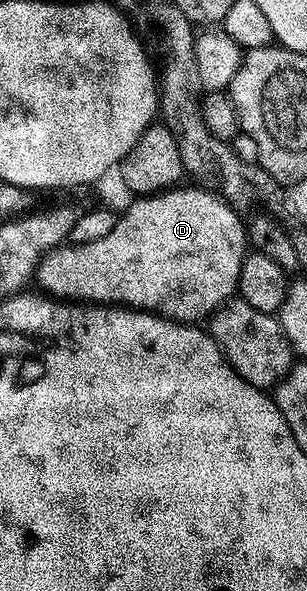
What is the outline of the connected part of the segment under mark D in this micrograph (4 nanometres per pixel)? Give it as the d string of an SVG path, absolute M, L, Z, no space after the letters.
M175 186L161 194L141 197L137 202L134 202L138 204L131 206L130 212L126 212L120 218L115 219L112 231L96 242L62 246L43 256L40 265L41 291L46 294L57 294L59 297L67 298L72 302L128 302L129 307L135 310L153 310L159 316L177 318L182 322L198 322L201 316L203 318L213 316L236 292L236 285L240 278L240 270L244 259L244 251L242 252L242 244L244 248L244 220L243 217L237 216L238 212L221 195L209 196L205 192L207 189L202 186L196 186L198 188L182 187Z

